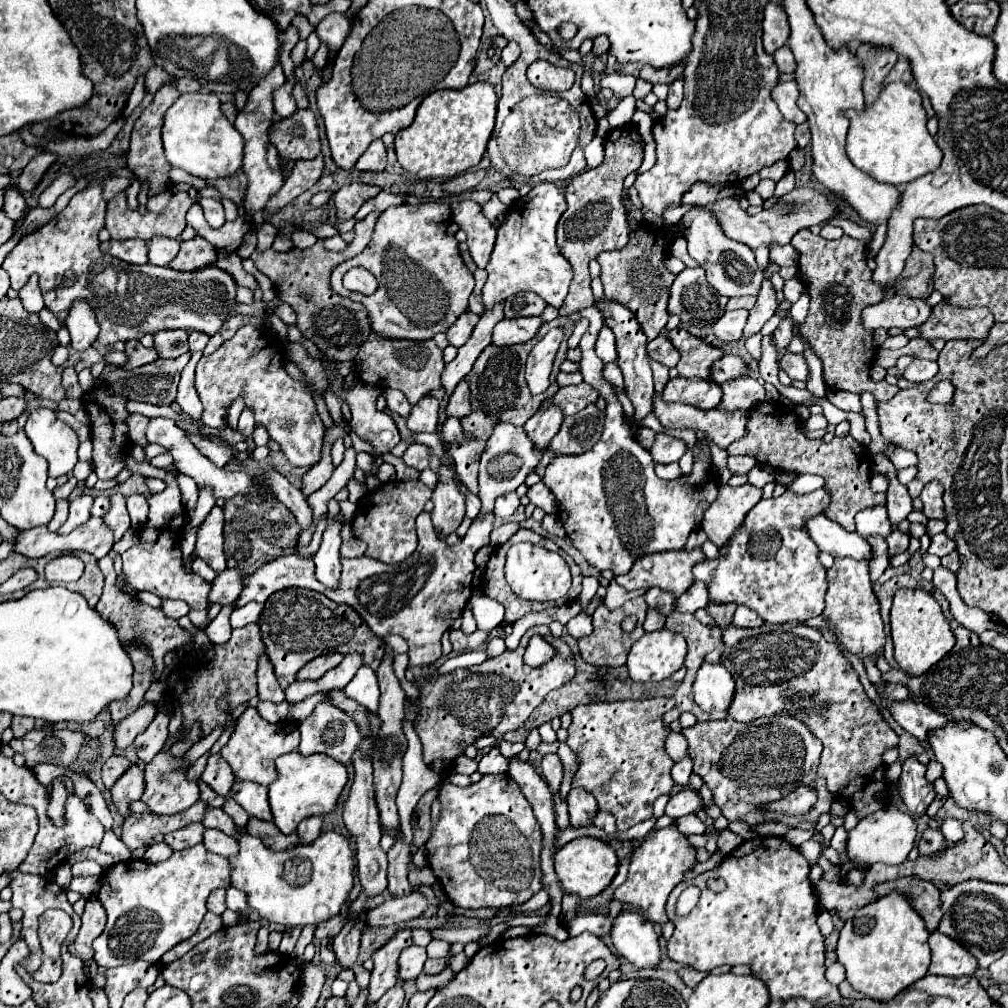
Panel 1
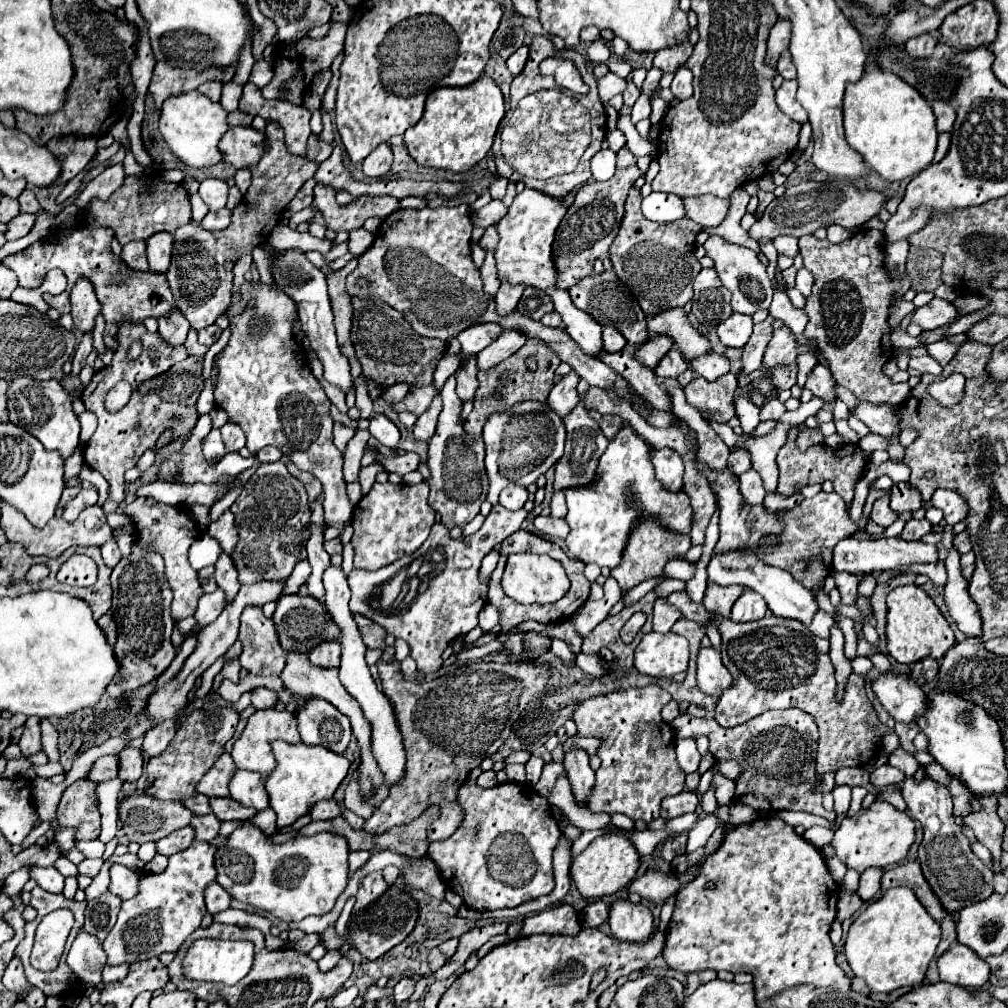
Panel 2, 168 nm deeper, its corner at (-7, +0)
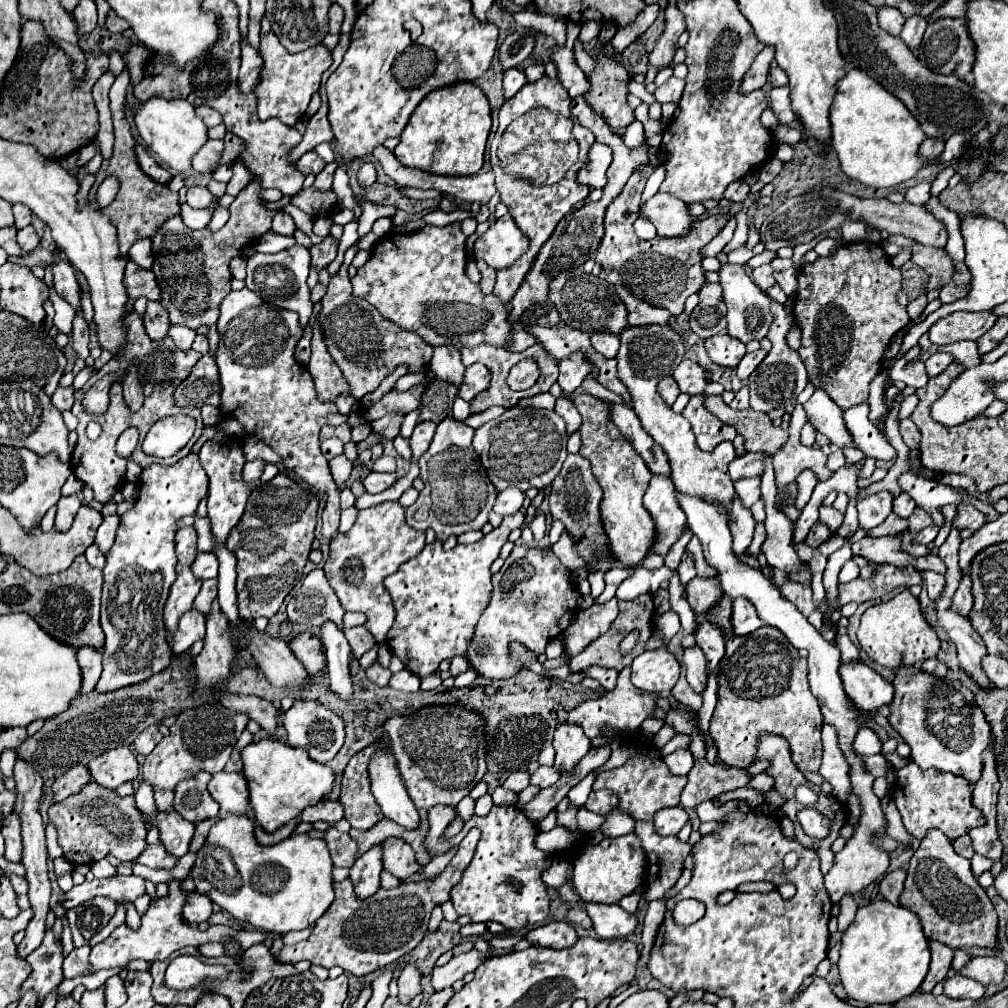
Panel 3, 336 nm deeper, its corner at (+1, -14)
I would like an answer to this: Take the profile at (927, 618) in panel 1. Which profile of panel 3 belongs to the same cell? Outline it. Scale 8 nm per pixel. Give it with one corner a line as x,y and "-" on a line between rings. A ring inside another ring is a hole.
909,589
901,591
899,595
895,595
893,599
885,601
885,603
869,607
861,615
861,625
857,629
857,639
859,639
861,647
865,649
865,653
873,661
877,661
883,667
891,667
891,669
897,669
901,665
901,661
905,665
915,665
923,659
931,659
941,649
937,633
931,629
931,625
921,615
919,599
913,597
909,593

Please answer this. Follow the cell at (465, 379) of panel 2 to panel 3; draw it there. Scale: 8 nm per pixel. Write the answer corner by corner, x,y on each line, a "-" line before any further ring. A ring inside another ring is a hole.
435,347
433,359
429,363
435,377
449,381
453,385
461,385
463,381
463,363
461,363
461,351
457,347

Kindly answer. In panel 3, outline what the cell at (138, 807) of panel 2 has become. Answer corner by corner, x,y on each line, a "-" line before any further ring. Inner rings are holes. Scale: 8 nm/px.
91,781
83,791
67,797
61,803
49,807
49,823
57,829
57,841
63,849
63,857
73,865
91,865
107,855
119,861
135,861
147,847
147,827
141,811
135,805
133,795
119,797
115,791

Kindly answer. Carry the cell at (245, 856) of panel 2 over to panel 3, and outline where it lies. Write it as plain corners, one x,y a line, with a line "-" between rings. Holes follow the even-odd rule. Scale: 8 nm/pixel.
223,813
197,851
191,875
197,891
207,895
237,921
247,921
261,931
283,935
311,927
329,909
333,903
331,869
331,855
323,839
313,839
305,833
265,847
255,841
249,813

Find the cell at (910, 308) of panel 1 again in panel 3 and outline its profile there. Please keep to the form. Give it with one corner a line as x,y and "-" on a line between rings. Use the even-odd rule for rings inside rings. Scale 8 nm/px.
957,311
947,315
945,319
939,319
929,329
929,339
935,345
947,345
961,339
975,341
995,325
995,319
997,315
993,311
983,311
983,313

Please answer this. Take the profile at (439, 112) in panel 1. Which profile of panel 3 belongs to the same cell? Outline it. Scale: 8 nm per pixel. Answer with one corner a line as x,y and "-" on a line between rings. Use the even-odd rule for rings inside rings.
453,83
449,87
441,87
431,91
413,111
407,127
401,133
401,143
395,147
395,157
405,167
417,167
437,175
475,175
483,165
483,153
487,145
487,137
491,131
491,115
489,115
489,101
481,87
473,83

